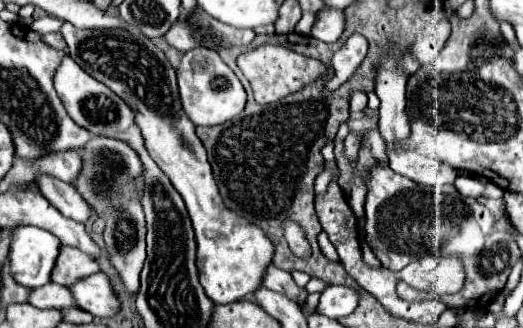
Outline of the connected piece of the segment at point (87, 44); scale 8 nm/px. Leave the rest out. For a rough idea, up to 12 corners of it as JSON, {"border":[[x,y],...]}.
{"border":[[135,28],[79,30],[69,56],[135,110],[183,196],[207,296],[255,292],[273,242],[223,206],[175,70]]}

